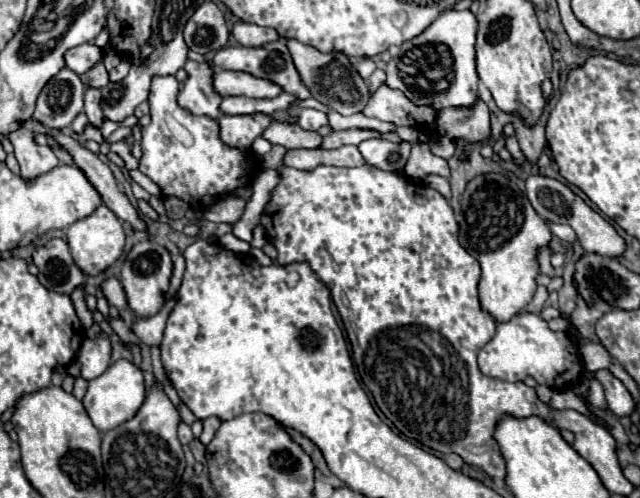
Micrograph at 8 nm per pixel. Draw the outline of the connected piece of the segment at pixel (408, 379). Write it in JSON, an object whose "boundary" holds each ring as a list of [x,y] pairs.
{"boundary":[[[369,164],[359,166],[359,168],[317,166],[313,172],[301,172],[301,170],[295,170],[295,168],[289,168],[289,166],[281,166],[281,168],[277,168],[277,174],[279,174],[281,180],[271,190],[269,202],[263,208],[261,226],[267,230],[269,240],[277,248],[277,254],[279,254],[277,262],[281,266],[293,264],[293,262],[307,262],[313,268],[313,272],[317,274],[317,278],[323,280],[323,284],[331,290],[333,302],[335,302],[335,306],[341,314],[341,320],[343,320],[345,330],[347,330],[347,338],[351,342],[353,362],[357,366],[361,380],[371,390],[373,400],[379,406],[379,410],[409,440],[415,440],[423,446],[429,446],[431,450],[437,450],[441,454],[455,452],[467,464],[481,466],[489,476],[505,478],[505,462],[503,462],[503,456],[497,448],[497,442],[493,440],[493,430],[495,430],[497,420],[503,414],[515,414],[517,418],[527,418],[527,416],[537,414],[537,416],[543,416],[545,420],[549,420],[549,410],[537,398],[535,390],[529,388],[527,384],[489,378],[477,366],[477,350],[481,350],[493,338],[495,320],[489,316],[489,312],[485,312],[481,308],[481,302],[479,302],[479,296],[477,296],[481,266],[477,264],[477,260],[465,248],[461,248],[461,244],[457,240],[457,230],[459,230],[457,220],[455,220],[455,214],[453,214],[453,208],[449,206],[449,202],[437,190],[427,186],[425,182],[415,182],[415,180],[409,180],[407,176],[401,176],[401,174],[395,174],[395,172],[383,172],[383,170],[369,166]]]}

